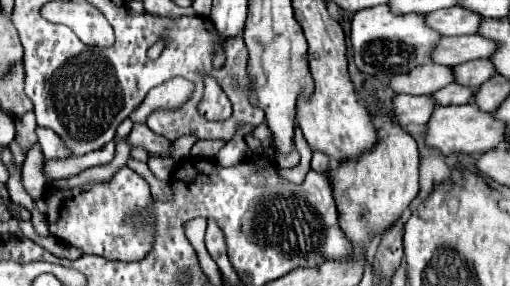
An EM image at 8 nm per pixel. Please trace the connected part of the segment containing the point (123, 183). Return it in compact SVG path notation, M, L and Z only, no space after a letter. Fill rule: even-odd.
M127 166L119 169L109 182L87 182L83 186L73 188L71 192L67 188L53 186L51 190L47 190L45 204L47 204L47 208L62 208L62 210L56 220L48 219L49 232L55 238L81 248L85 254L95 254L95 256L103 256L107 260L125 260L125 262L141 260L153 246L153 234L143 232L139 228L127 228L123 220L129 214L129 210L133 210L137 206L145 208L149 204L149 200L151 200L149 184Z

